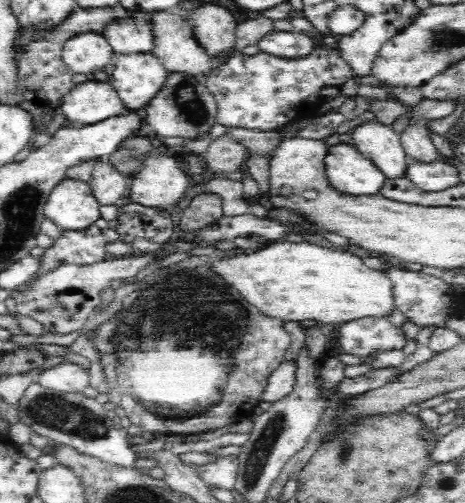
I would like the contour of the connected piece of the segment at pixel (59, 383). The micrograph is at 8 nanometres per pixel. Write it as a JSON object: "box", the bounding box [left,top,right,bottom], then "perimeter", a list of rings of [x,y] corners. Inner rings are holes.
{"box":[34,360,88,394],"perimeter":[[[65,360],[38,373],[34,381],[45,389],[64,394],[82,392],[88,386],[88,372],[81,366]]]}

